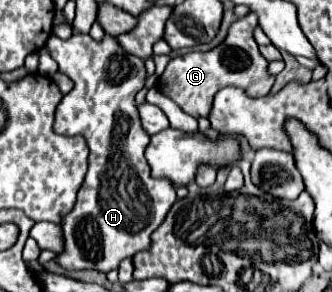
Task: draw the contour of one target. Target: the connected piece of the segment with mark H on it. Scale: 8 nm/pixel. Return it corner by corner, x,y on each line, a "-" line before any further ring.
105,34
101,42
95,42
91,36
71,36
69,40
59,40
57,36
51,36
47,40
47,50
59,64
59,72
67,74
73,80
73,90
61,98
61,104
57,104
53,130
67,136
81,134
91,150
87,174
77,192
77,204
73,206
73,212
69,212
69,216
65,216
65,220
61,220
59,224
63,232
63,252
55,256
55,262
65,270
91,268
99,272
111,272
119,268
121,260
133,258
137,252
149,250
149,234
165,218
161,210
163,182
151,176
149,164
143,156
149,144
149,134
141,128
135,104
135,92
143,88
143,80
147,74
145,64
141,58
121,50
121,46
109,34

